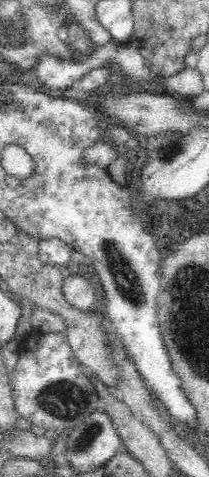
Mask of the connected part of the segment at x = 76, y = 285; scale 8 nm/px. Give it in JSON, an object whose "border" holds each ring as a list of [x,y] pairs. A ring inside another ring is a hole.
{"border":[[[74,268],[74,275],[64,278],[62,291],[64,291],[66,301],[75,308],[87,313],[97,313],[96,302],[100,300],[100,296],[94,283],[82,277],[80,270]]]}

